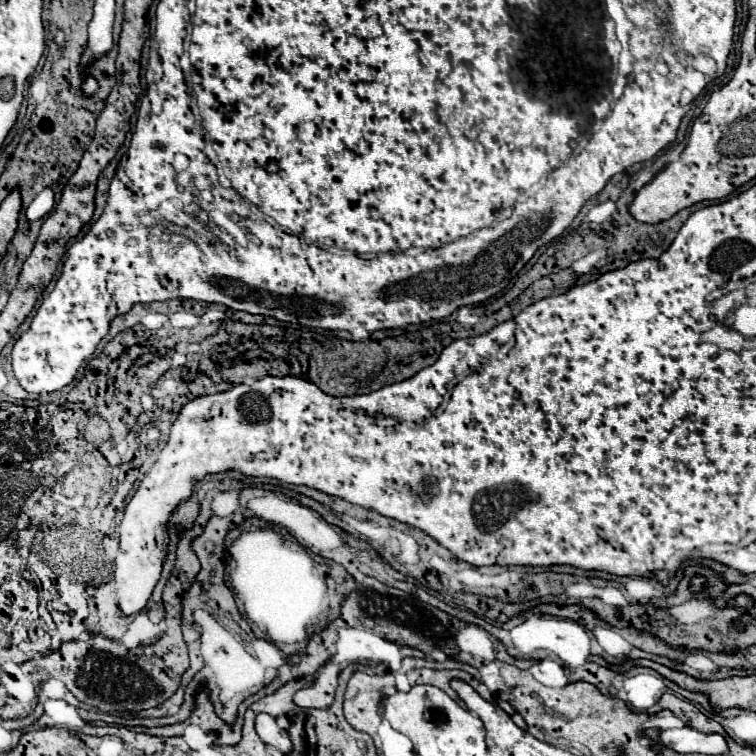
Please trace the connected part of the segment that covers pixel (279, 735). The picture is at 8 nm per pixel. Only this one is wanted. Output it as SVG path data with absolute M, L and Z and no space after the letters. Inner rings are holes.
M258 713L256 715L256 733L264 743L274 745L282 753L288 753L292 749L292 743L288 739L288 735L282 733L276 719L272 715L268 715L268 713Z

